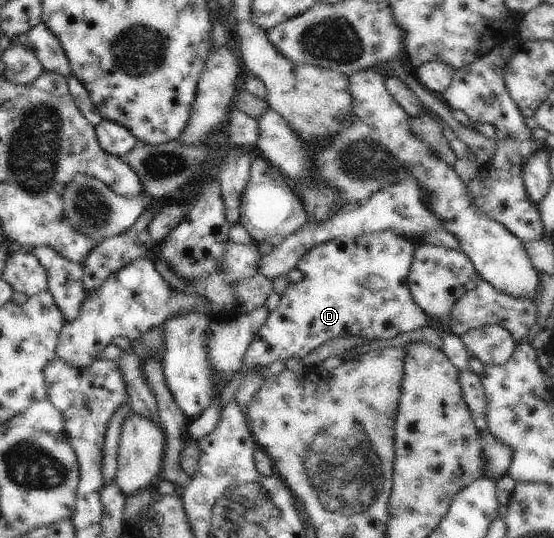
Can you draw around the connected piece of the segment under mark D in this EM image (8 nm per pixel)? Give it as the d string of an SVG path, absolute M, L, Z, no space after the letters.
M376 231L361 237L349 237L344 235L312 249L308 254L305 254L296 265L296 268L303 272L303 279L300 282L290 283L289 286L287 286L285 293L280 296L281 301L279 302L279 306L268 314L265 323L256 331L253 341L249 344L247 351L245 352L242 365L254 365L254 367L262 365L263 367L267 367L278 364L281 361L287 362L294 357L303 359L305 356L308 356L311 352L314 352L319 348L319 346L340 337L356 336L357 338L361 338L362 341L373 341L378 339L387 340L393 339L399 334L407 334L407 332L427 326L429 320L427 314L415 303L408 284L408 275L411 264L413 263L412 259L415 248L416 247L411 242L411 238L404 236L401 233L396 233L394 231Z

